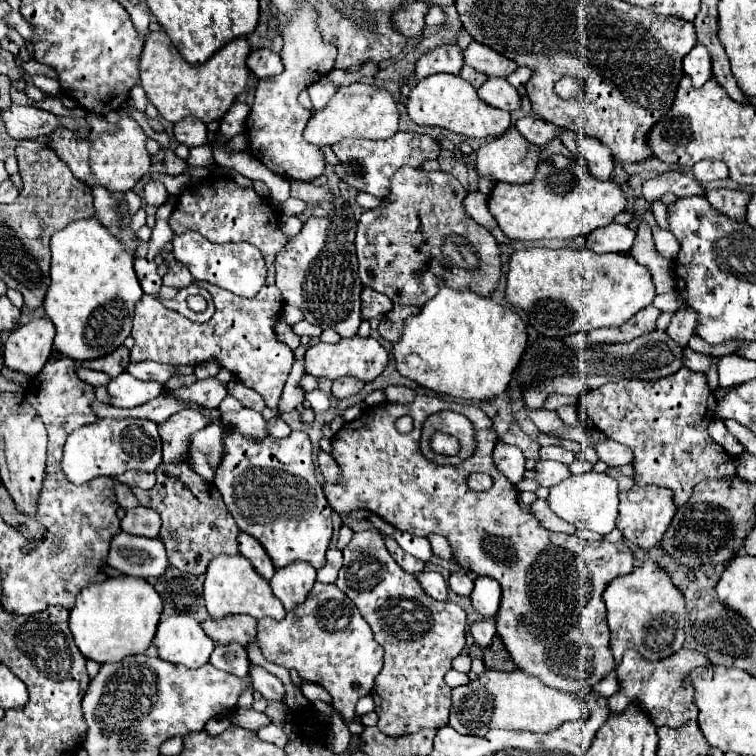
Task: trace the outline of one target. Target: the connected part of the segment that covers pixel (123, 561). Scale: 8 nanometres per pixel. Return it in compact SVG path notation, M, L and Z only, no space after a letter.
M127 532L111 540L107 564L135 578L159 578L169 568L169 558L161 538L143 538Z

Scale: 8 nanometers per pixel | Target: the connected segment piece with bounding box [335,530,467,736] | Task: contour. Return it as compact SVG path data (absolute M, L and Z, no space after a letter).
M369 530L357 532L345 546L343 560L335 584L359 608L375 640L385 650L383 668L375 678L371 694L377 706L379 730L387 736L405 736L421 728L445 726L453 688L445 684L443 676L451 668L451 660L459 656L465 646L465 610L453 602L437 602L423 594L413 574L423 572L425 562L403 552L391 536L385 538L383 544L383 538L369 538Z

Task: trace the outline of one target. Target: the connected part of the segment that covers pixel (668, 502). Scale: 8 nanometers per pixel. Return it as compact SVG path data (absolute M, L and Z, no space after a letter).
M633 486L631 490L625 490L619 494L619 520L617 528L621 534L641 548L653 548L661 542L663 534L667 532L677 508L673 502L673 494L669 488L661 486Z

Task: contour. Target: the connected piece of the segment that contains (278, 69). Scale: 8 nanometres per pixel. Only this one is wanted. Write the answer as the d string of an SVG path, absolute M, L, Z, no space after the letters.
M269 48L251 52L247 58L247 66L257 78L271 78L271 76L277 76L283 72L283 64L281 64L279 54L271 52Z

